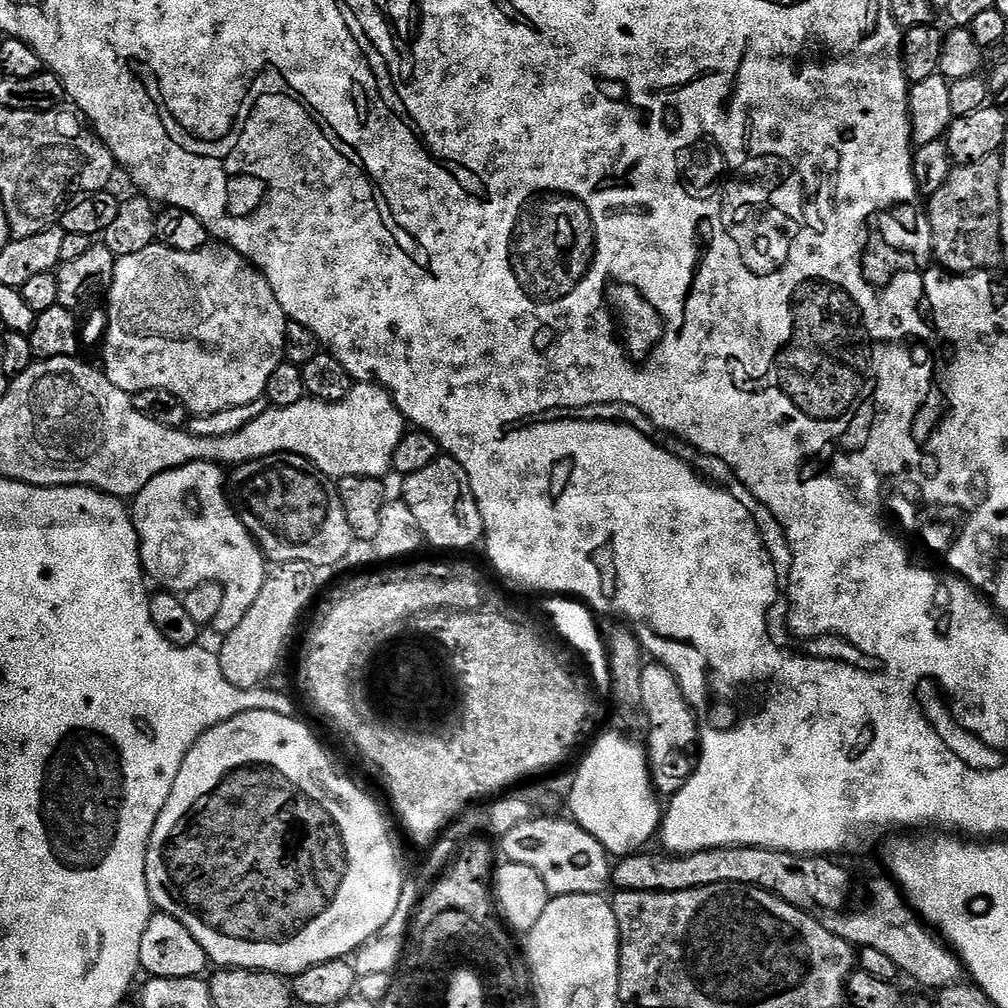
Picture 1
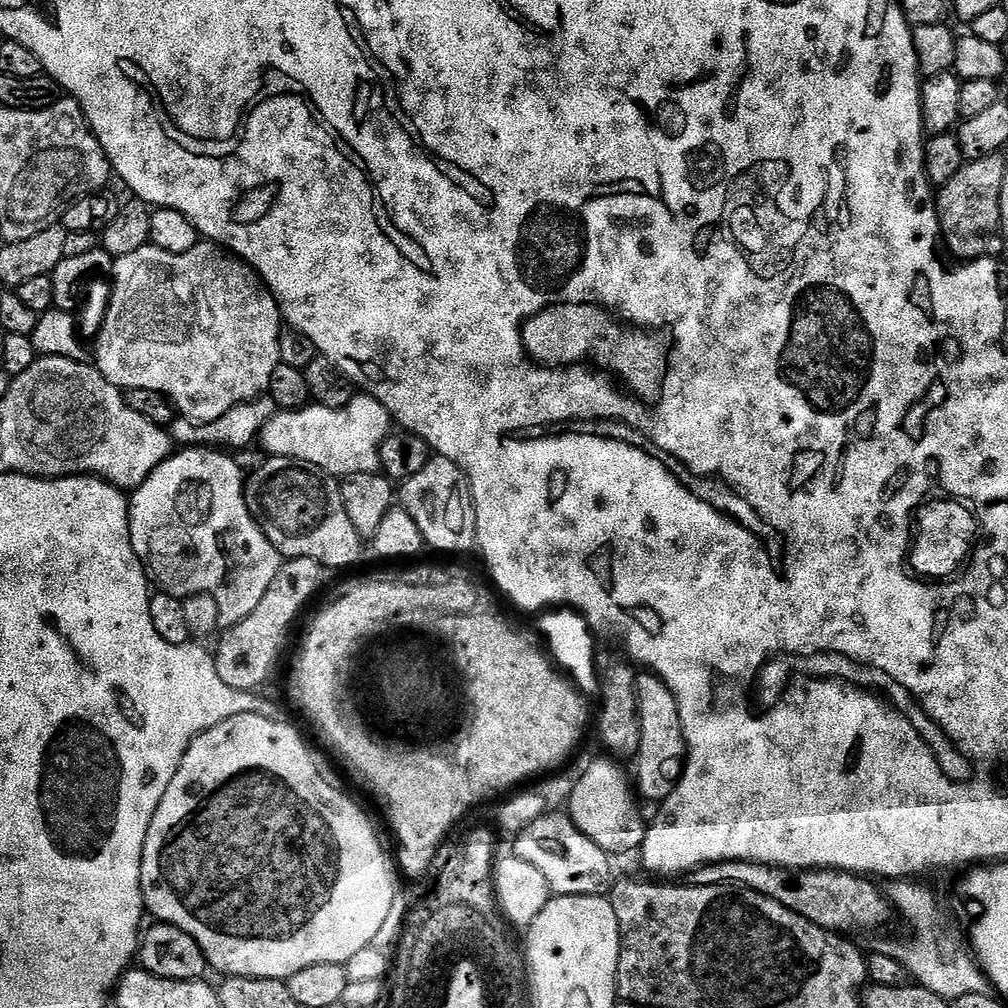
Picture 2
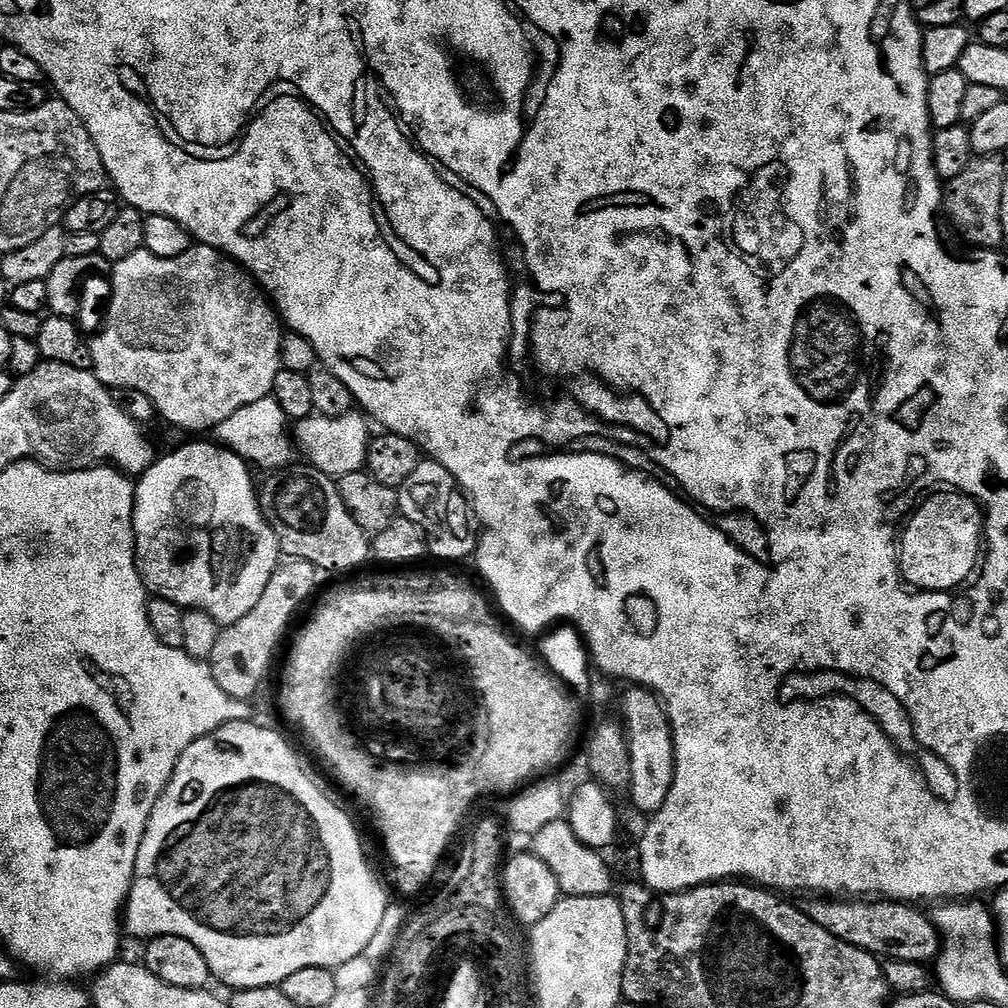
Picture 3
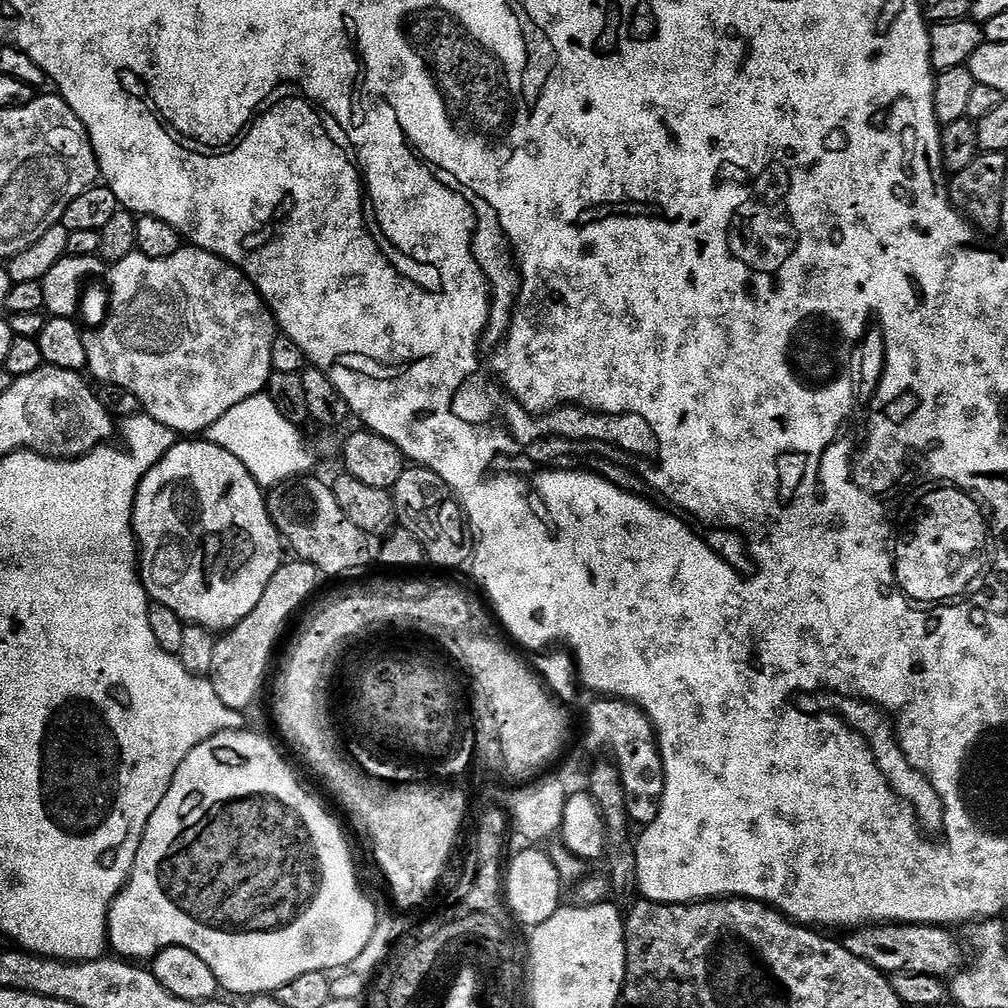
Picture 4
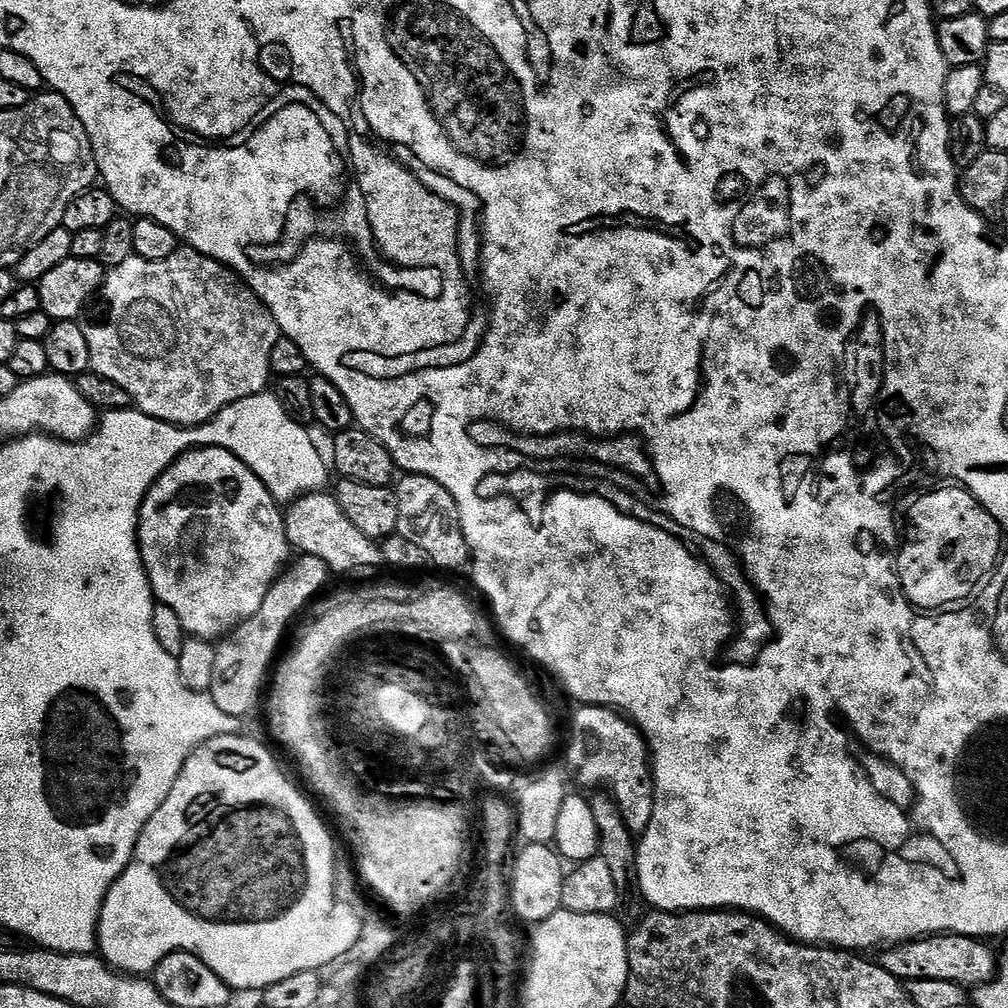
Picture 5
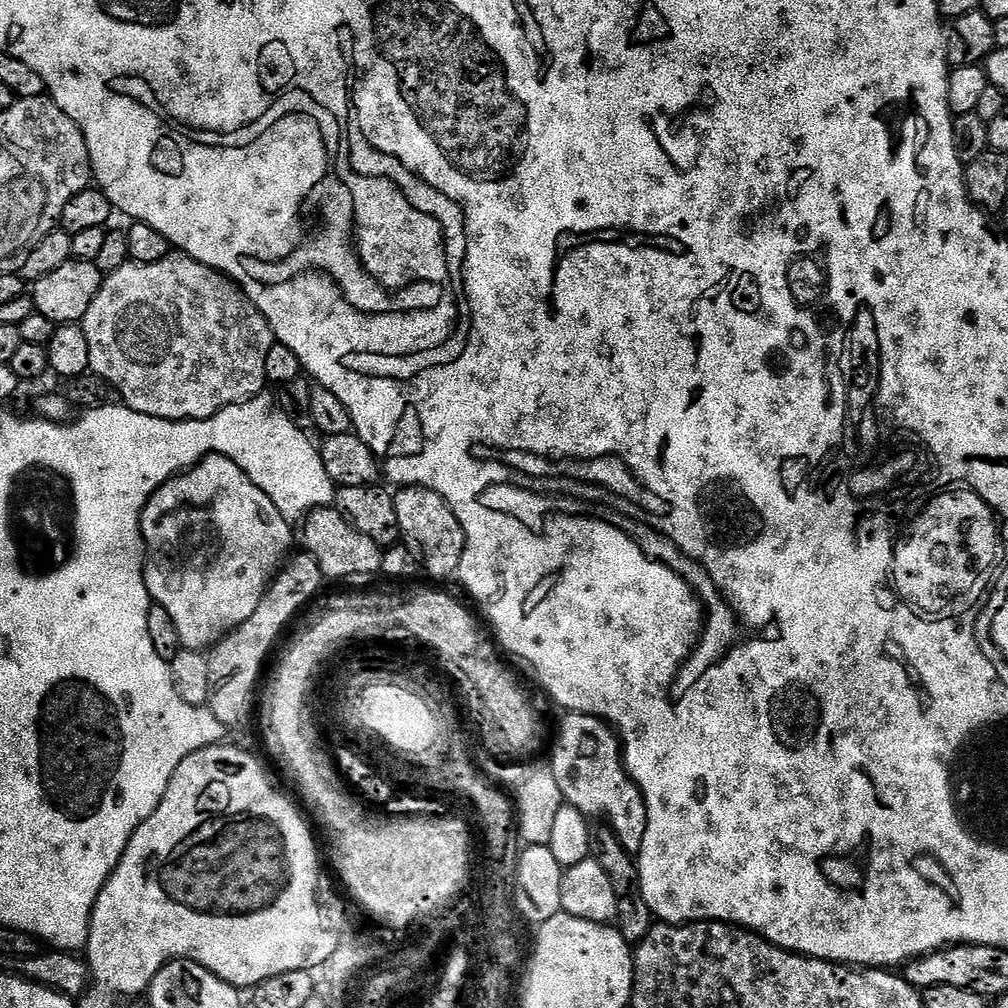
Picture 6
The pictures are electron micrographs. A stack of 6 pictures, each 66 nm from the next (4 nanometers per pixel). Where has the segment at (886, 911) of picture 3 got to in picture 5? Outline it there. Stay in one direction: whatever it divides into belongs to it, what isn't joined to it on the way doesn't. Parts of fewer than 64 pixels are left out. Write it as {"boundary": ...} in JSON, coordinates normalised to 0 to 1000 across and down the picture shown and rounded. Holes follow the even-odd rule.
{"boundary":[[[935,925],[927,929],[914,929],[911,933],[900,933],[898,937],[886,937],[884,938],[878,939],[876,943],[872,945],[874,946],[871,949],[871,955],[873,959],[879,961],[879,963],[887,969],[888,972],[892,972],[894,974],[900,974],[902,972],[910,972],[911,970],[928,970],[934,974],[946,974],[947,976],[954,976],[957,980],[964,982],[969,978],[974,976],[980,976],[984,973],[986,969],[988,969],[988,961],[990,959],[990,944],[986,939],[983,940],[983,936],[977,935],[975,932],[966,930],[966,929],[951,929],[950,927],[946,927],[945,925]]]}

